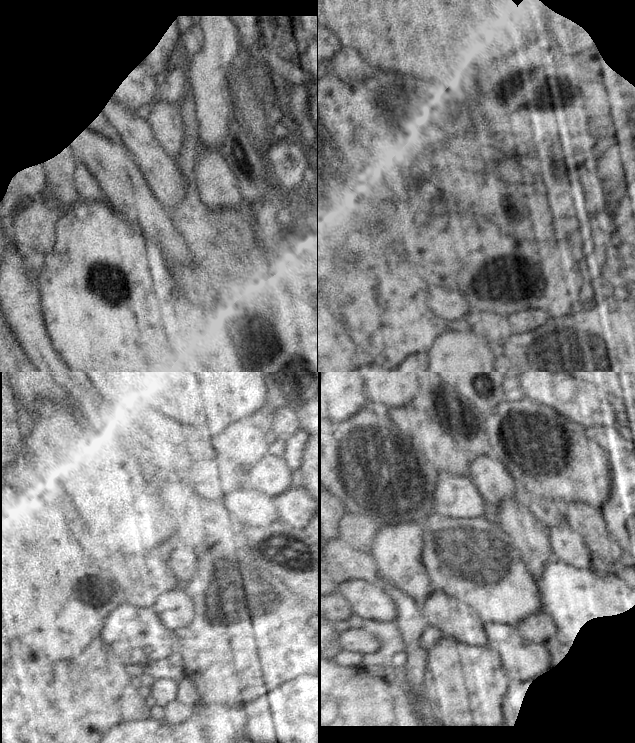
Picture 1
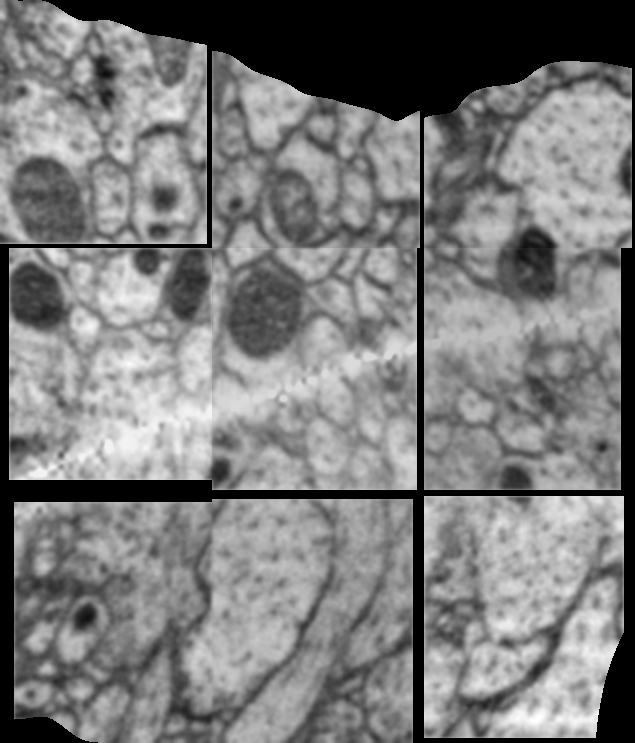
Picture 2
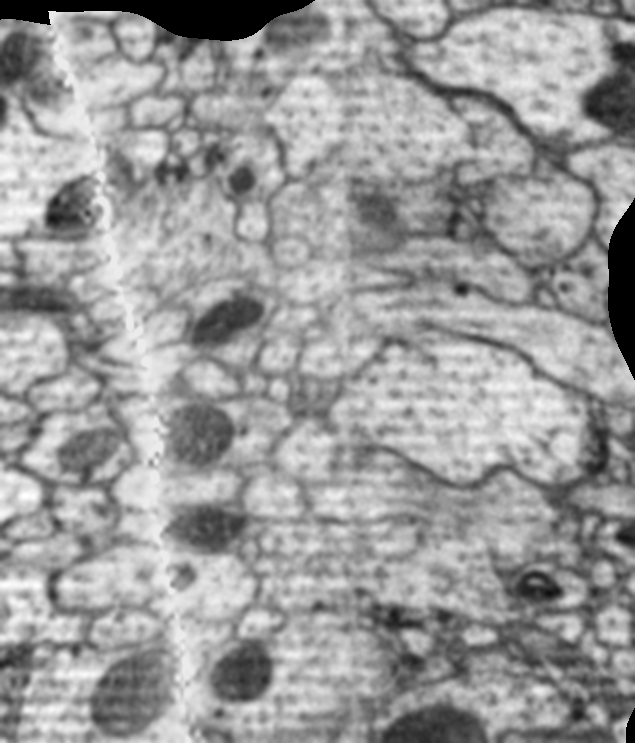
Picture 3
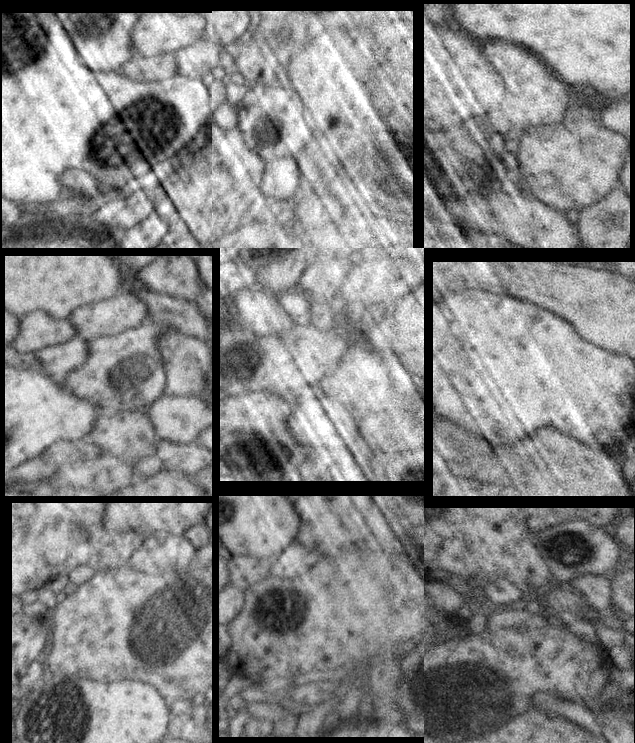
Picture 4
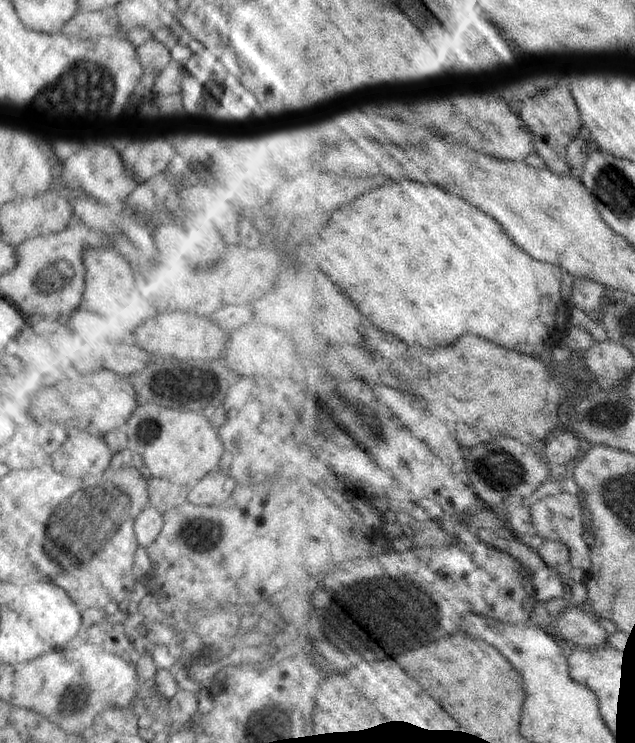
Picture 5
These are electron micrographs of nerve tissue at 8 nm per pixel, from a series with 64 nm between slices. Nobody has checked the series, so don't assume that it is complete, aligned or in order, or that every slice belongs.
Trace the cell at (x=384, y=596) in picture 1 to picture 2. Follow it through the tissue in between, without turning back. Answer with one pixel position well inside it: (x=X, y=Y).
(x=381, y=263)

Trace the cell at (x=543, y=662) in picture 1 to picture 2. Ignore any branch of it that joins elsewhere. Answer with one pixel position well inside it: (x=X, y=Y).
(x=354, y=114)

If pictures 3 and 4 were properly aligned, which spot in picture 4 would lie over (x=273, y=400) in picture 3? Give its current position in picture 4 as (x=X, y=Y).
(x=313, y=330)

